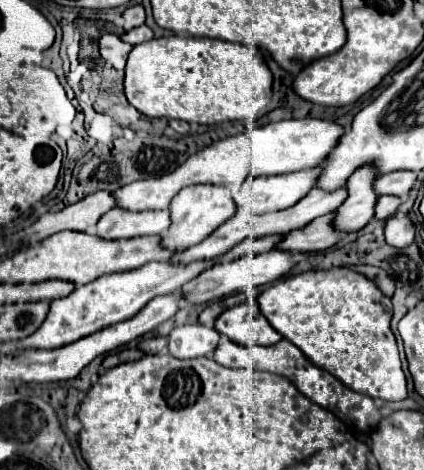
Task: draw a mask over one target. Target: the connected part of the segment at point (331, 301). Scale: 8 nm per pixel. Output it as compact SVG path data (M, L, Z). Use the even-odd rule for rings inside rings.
M348 268L288 276L262 290L258 304L282 338L298 346L308 360L328 370L344 386L386 402L408 396L396 338L390 330L392 302L366 276Z

